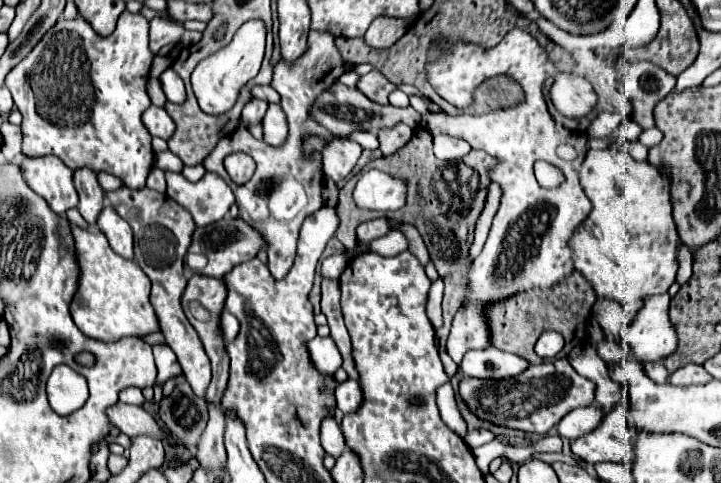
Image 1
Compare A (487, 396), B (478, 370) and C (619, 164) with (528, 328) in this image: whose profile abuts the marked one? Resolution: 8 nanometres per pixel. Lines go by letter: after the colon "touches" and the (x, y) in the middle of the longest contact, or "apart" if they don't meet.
A: touches (538, 363)
B: touches (498, 348)
C: touches (587, 282)

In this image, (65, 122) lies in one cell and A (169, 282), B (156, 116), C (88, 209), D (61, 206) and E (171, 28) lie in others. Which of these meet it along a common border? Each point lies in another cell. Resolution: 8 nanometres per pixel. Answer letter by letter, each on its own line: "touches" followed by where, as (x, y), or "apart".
A: touches (134, 188)
B: touches (144, 123)
C: touches (87, 166)
D: touches (51, 155)
E: touches (149, 39)

